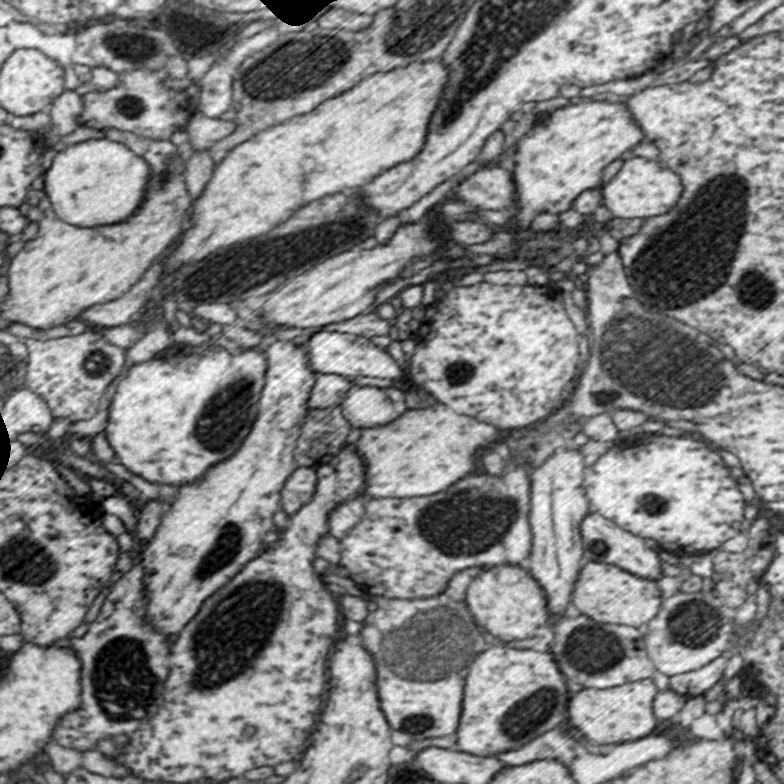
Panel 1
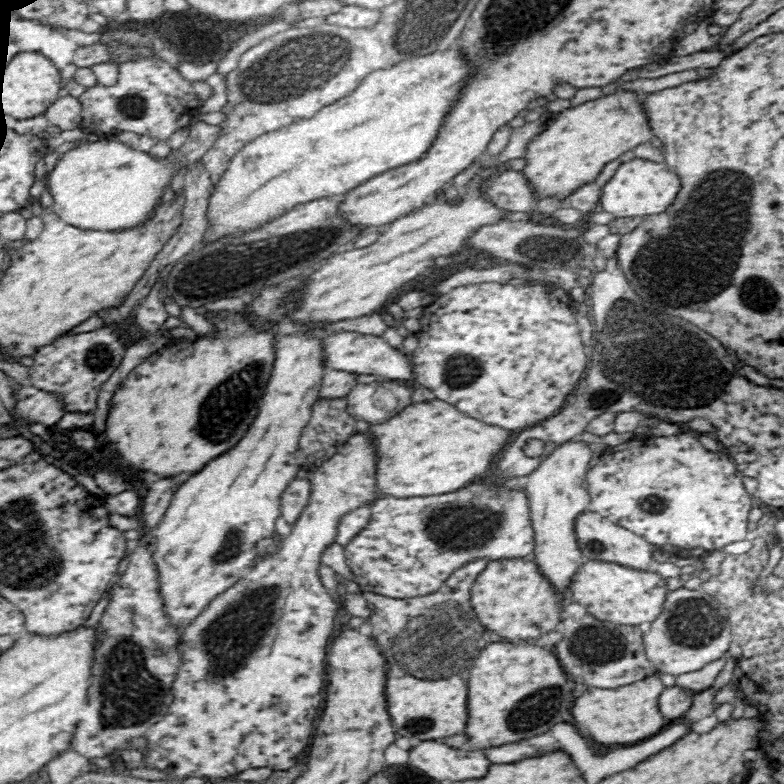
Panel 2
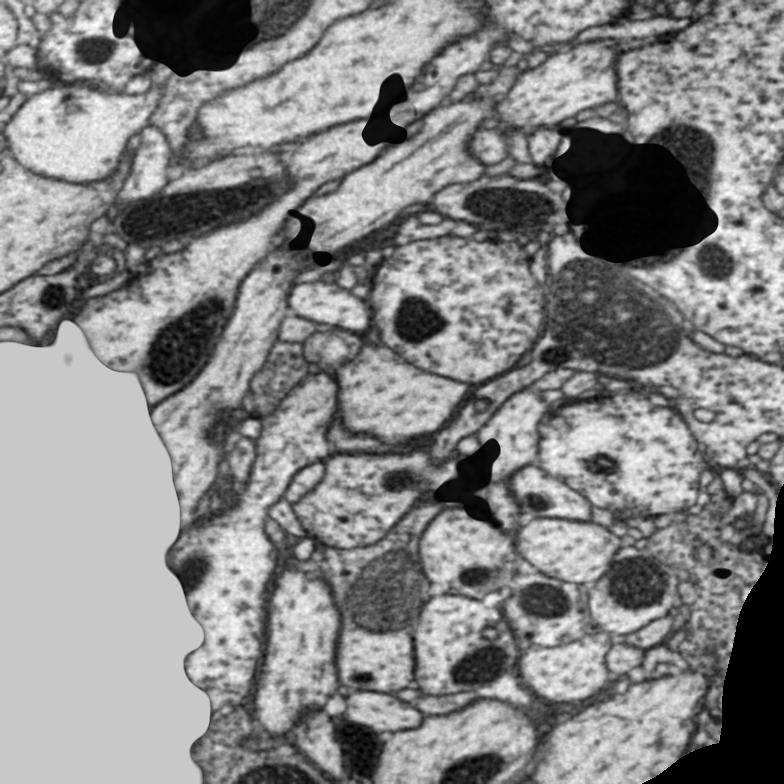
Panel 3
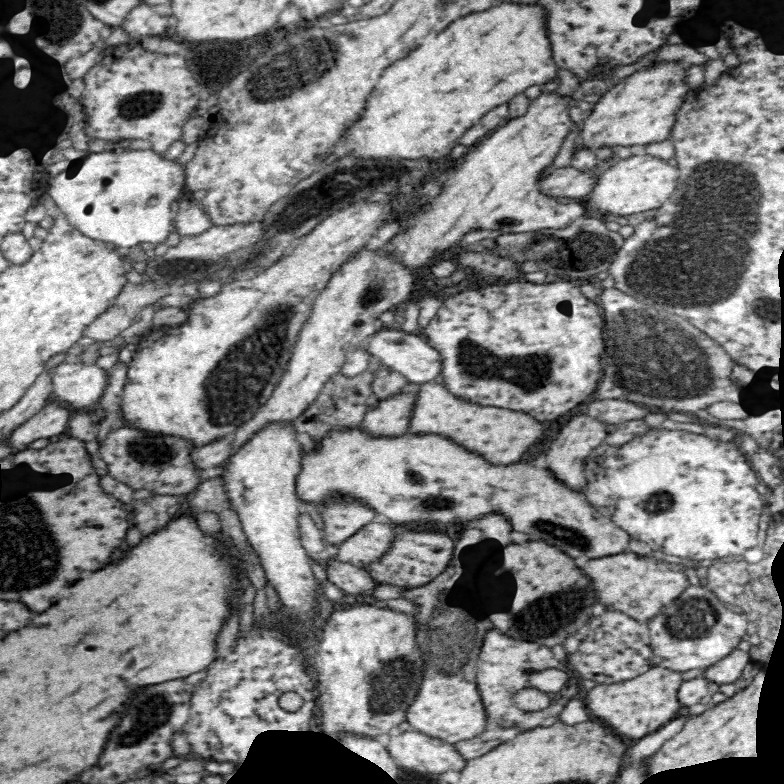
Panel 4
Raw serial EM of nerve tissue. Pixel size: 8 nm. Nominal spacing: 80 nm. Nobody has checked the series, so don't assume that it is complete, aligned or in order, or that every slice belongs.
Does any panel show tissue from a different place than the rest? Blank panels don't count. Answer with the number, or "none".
none

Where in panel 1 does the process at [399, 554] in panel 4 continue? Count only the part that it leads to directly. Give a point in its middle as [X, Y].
[404, 548]

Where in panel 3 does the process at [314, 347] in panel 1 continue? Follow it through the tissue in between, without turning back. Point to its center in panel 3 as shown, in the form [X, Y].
[325, 302]

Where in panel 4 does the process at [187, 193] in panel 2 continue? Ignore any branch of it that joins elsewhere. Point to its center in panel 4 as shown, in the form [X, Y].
[192, 221]

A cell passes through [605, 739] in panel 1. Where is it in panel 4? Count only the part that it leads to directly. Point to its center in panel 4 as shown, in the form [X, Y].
[636, 708]

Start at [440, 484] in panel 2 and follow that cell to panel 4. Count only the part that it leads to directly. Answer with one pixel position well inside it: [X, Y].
[505, 437]

